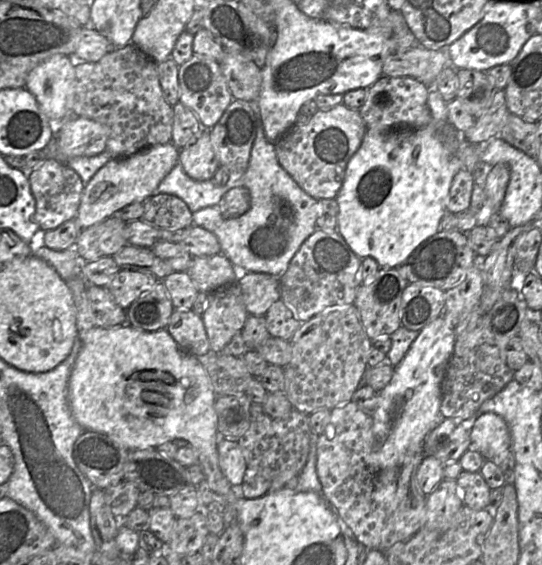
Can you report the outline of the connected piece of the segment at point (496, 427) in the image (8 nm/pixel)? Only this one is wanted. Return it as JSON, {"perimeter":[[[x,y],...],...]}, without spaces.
{"perimeter":[[[493,412],[476,414],[470,429],[469,450],[477,451],[485,460],[496,459],[511,450],[511,437],[505,420]]]}

